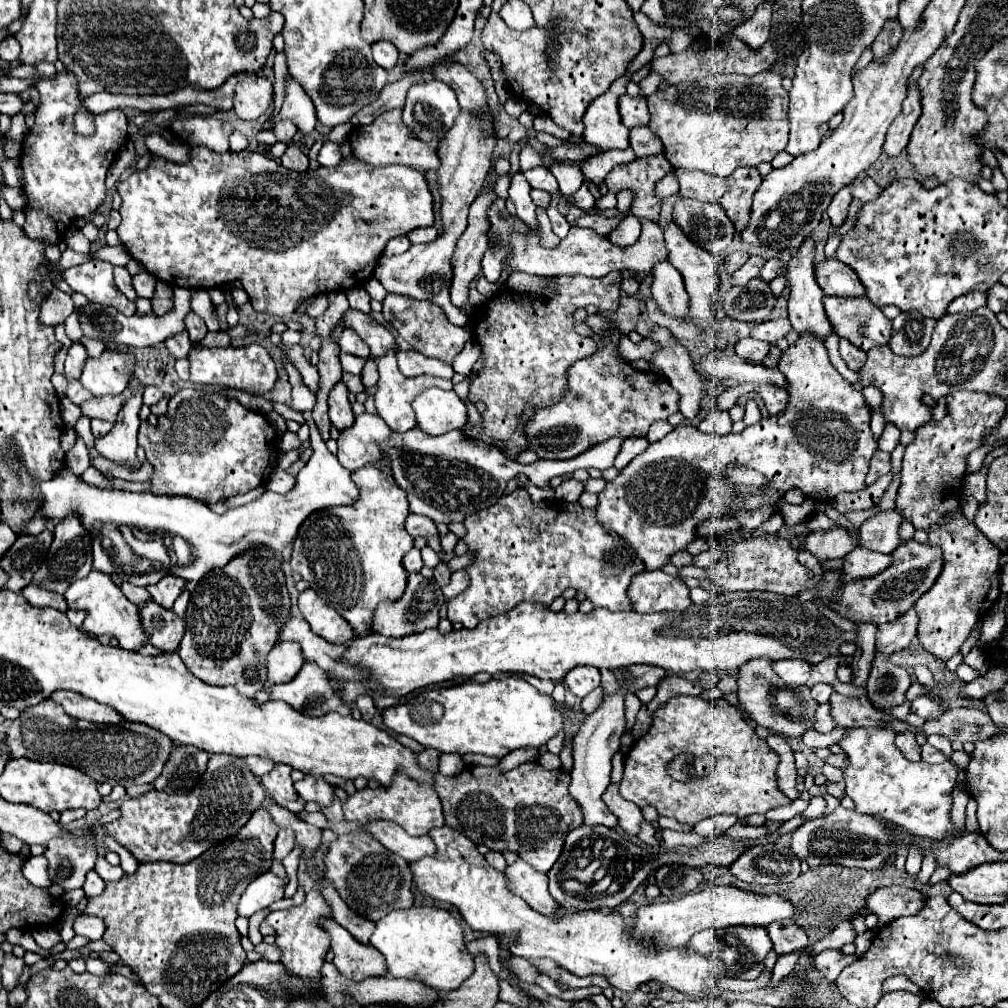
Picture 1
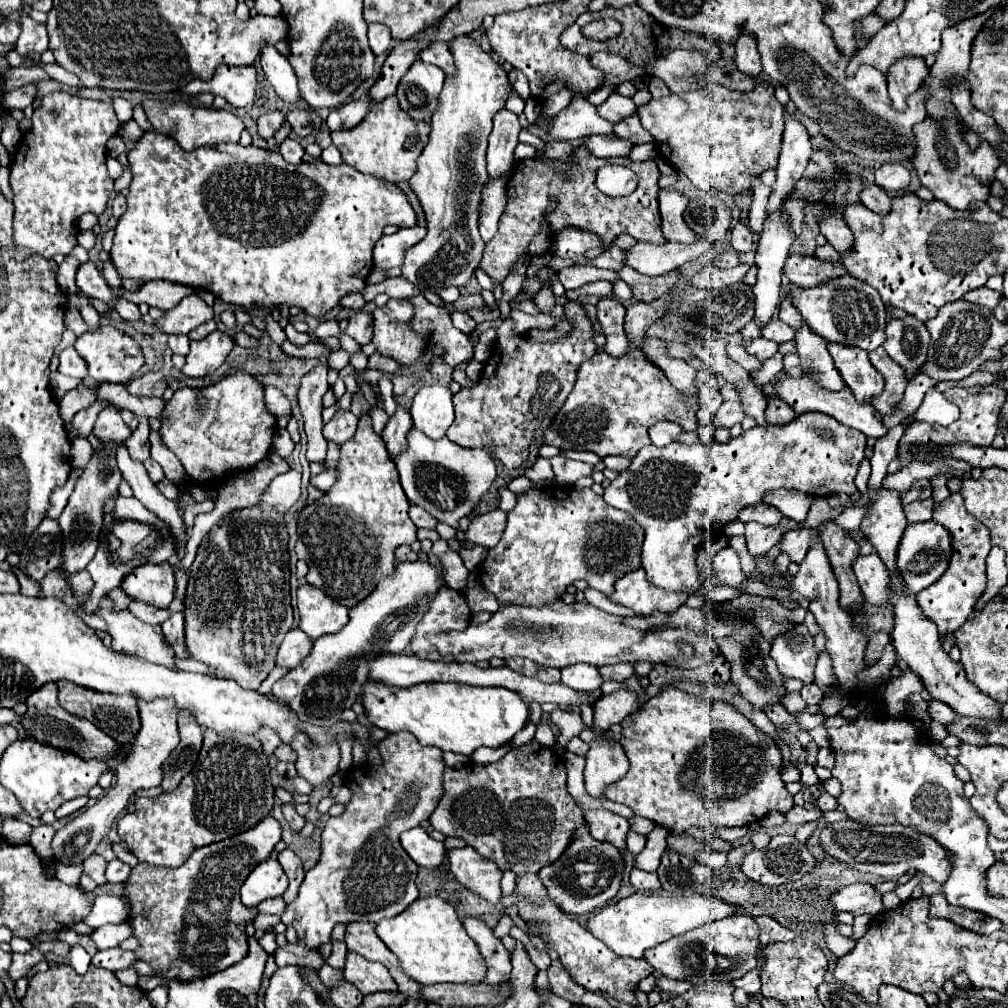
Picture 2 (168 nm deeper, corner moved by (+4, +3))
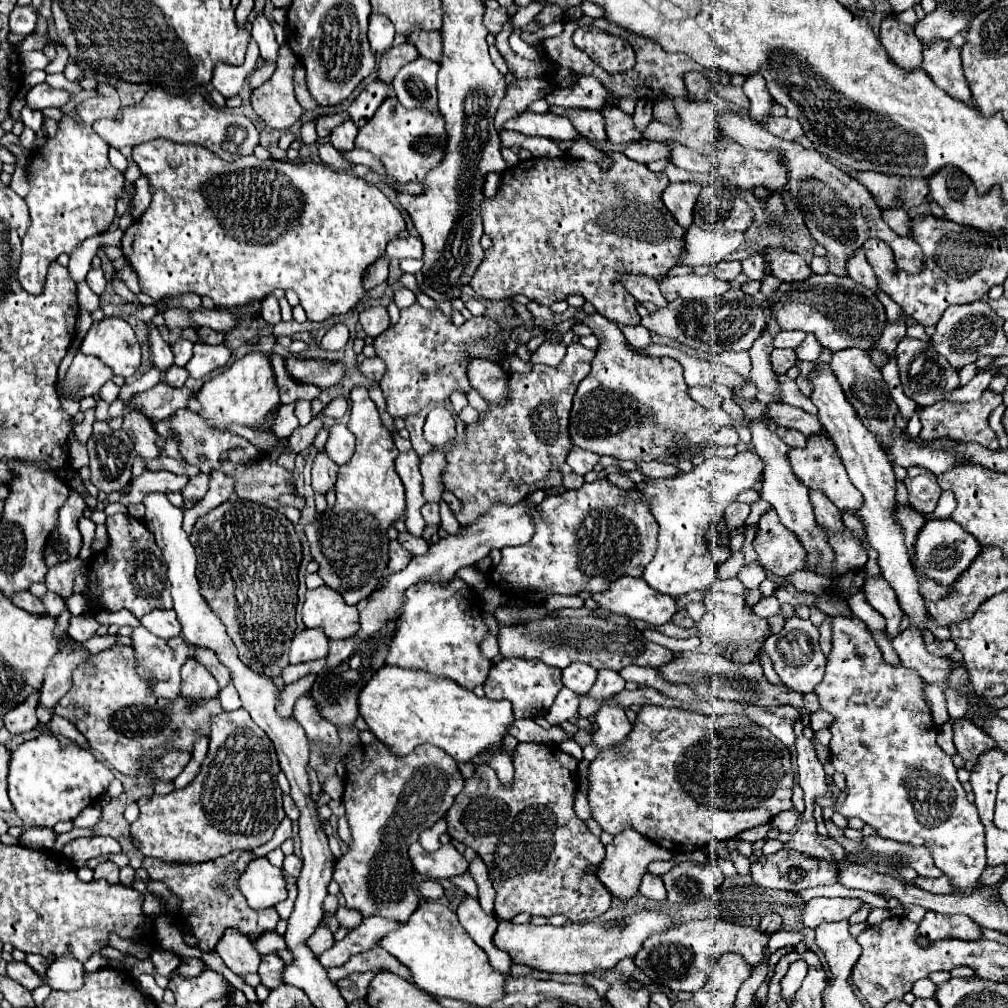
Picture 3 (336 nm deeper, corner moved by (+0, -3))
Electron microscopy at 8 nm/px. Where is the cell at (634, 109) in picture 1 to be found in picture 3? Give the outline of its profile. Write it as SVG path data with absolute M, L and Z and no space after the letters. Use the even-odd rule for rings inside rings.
M550 105L552 113L568 115L570 121L574 121L574 127L578 133L592 141L604 141L606 139L606 121L602 111L588 111L588 109L562 109L556 105Z

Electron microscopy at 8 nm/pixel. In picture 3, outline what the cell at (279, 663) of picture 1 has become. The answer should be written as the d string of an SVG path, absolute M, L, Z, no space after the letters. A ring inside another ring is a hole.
M304 629L292 639L290 645L290 663L306 663L306 661L316 661L326 657L326 645L328 639L320 629Z

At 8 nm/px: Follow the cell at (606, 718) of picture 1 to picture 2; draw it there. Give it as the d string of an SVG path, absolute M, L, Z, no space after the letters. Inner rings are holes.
M584 811L586 823L588 823L588 831L596 841L608 841L614 847L618 847L618 851L626 851L626 833L630 829L628 821L620 815L608 813L608 811Z

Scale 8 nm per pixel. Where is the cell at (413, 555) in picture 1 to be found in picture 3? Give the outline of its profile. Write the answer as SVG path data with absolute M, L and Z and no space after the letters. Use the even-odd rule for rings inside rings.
M390 541L390 563L388 563L388 569L394 573L394 571L400 571L402 567L406 567L412 559L412 553L402 547L398 541Z

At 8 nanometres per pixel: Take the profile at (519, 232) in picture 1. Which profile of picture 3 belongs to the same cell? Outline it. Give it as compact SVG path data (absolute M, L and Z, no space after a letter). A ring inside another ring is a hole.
M690 227L684 239L684 249L676 265L696 267L696 265L716 265L726 259L732 251L736 251L744 243L744 233L728 233L728 231L702 231L698 227Z

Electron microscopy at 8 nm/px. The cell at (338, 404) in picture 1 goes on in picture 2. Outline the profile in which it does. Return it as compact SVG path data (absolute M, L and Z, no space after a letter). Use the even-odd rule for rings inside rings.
M336 411L332 421L324 425L324 439L334 441L336 445L342 445L354 435L356 423L358 423L358 417L352 415L350 411Z

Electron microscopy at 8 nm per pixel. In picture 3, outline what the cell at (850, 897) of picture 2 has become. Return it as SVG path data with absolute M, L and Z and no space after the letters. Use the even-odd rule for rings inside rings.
M816 897L806 903L802 921L808 927L818 927L824 921L844 921L862 907L862 899L824 899Z

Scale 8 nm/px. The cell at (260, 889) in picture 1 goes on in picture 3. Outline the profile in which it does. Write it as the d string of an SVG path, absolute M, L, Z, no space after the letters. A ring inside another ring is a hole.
M260 857L246 867L238 887L252 909L274 907L286 899L286 881L282 869L274 867L266 857Z

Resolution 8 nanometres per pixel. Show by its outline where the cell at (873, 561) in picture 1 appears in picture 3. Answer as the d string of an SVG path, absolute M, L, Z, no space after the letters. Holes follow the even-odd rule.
M868 577L864 581L862 593L866 595L866 601L886 619L886 629L890 635L900 633L900 619L902 619L902 609L898 605L894 589L890 591L890 585L886 585L886 579L880 577Z

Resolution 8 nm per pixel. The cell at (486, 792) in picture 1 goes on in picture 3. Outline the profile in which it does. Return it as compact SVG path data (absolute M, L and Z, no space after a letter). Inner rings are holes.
M518 743L518 747L514 749L514 755L512 755L512 761L514 761L514 781L510 785L502 785L496 777L496 773L486 767L486 765L480 765L476 767L474 775L470 779L464 781L464 789L460 791L460 795L456 795L452 807L448 809L446 813L446 825L448 825L448 835L468 847L472 847L480 857L482 861L486 863L488 867L488 873L490 873L490 881L496 889L496 915L502 917L502 919L512 919L514 915L518 913L530 913L530 915L542 915L542 917L552 917L556 913L562 913L566 915L570 921L574 923L584 923L584 921L592 921L596 917L600 917L604 911L608 911L610 907L610 893L606 893L606 887L598 881L598 877L594 875L586 875L584 869L588 865L594 865L594 863L600 863L602 861L602 855L604 855L604 845L600 841L600 837L592 835L592 831L586 827L584 821L580 821L572 809L572 803L574 803L574 793L578 789L578 773L576 773L576 767L578 767L578 761L572 757L572 755L566 755L560 751L558 745L550 743L550 745L544 745L544 743Z

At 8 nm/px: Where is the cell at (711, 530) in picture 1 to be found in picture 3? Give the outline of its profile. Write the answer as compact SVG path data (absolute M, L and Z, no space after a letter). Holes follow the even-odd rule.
M774 509L766 511L758 521L758 535L754 539L754 549L758 553L764 569L788 577L794 571L804 569L806 551L798 537L780 525Z

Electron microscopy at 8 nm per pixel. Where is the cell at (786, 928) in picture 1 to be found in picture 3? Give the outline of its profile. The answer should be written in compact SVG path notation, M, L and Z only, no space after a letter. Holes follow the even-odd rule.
M776 913L764 915L762 921L760 921L760 929L762 929L764 933L768 933L768 935L780 931L780 927L782 927L782 919L780 919L780 915L776 915Z

